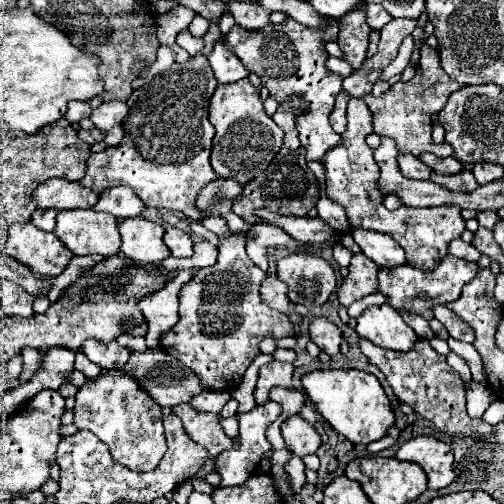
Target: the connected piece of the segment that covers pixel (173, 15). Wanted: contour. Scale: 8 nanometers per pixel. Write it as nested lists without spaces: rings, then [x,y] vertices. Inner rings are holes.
[[[178,5],[170,13],[166,13],[166,15],[162,15],[162,17],[156,19],[158,41],[160,41],[160,45],[166,45],[166,47],[170,47],[176,53],[176,63],[184,63],[190,57],[184,49],[180,49],[176,45],[176,35],[190,25],[190,21],[194,19],[194,15],[196,15],[194,11],[186,9],[184,5]]]

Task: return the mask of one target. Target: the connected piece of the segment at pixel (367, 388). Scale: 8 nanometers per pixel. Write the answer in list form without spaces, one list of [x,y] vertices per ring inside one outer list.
[[[324,369],[324,371],[312,371],[302,377],[302,385],[316,405],[322,419],[340,435],[344,435],[352,443],[372,443],[388,435],[388,429],[394,425],[394,411],[390,407],[390,401],[380,385],[380,381],[366,373],[356,369]]]

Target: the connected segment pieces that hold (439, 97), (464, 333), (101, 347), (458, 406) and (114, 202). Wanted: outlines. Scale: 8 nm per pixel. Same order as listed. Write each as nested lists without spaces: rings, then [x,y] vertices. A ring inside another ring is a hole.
[[[424,45],[416,75],[408,83],[398,81],[380,97],[374,97],[374,95],[364,97],[366,105],[370,107],[370,111],[374,115],[374,133],[394,139],[398,153],[412,153],[414,157],[418,157],[422,153],[434,153],[438,157],[452,155],[452,147],[448,147],[448,143],[440,143],[440,145],[434,143],[430,137],[430,131],[432,131],[432,115],[438,113],[444,107],[448,95],[458,89],[460,89],[460,85],[454,79],[450,79],[444,73],[444,69],[440,67],[436,49]]]
[[[444,305],[434,307],[434,315],[448,329],[450,337],[464,341],[464,343],[474,343],[474,331],[462,319],[458,319],[448,307],[444,307]]]
[[[88,339],[88,343],[84,343],[82,351],[84,351],[84,355],[86,355],[92,363],[96,363],[100,369],[124,367],[126,361],[128,361],[128,357],[130,357],[130,353],[128,353],[124,347],[120,347],[116,341],[104,345],[104,343],[96,341],[96,339]]]
[[[360,339],[360,349],[362,353],[368,357],[368,361],[372,365],[376,365],[384,375],[386,381],[390,383],[394,395],[408,403],[418,415],[422,415],[424,419],[432,421],[440,431],[446,433],[462,433],[462,435],[470,435],[470,433],[490,433],[490,425],[486,425],[482,419],[472,419],[466,413],[466,397],[464,397],[464,381],[460,379],[460,375],[446,363],[444,355],[438,355],[430,343],[426,339],[418,339],[412,347],[412,351],[408,353],[400,353],[400,351],[390,351],[390,349],[382,349],[376,347],[374,343],[370,343],[368,339]]]
[[[108,187],[108,191],[100,193],[98,203],[94,205],[94,211],[106,211],[114,215],[116,219],[126,217],[140,217],[144,213],[144,203],[134,195],[130,187]]]

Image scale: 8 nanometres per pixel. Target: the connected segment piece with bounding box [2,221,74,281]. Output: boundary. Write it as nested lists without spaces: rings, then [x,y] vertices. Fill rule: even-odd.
[[[32,221],[12,225],[2,249],[30,267],[38,279],[48,281],[56,279],[74,257],[54,233],[40,231]]]

